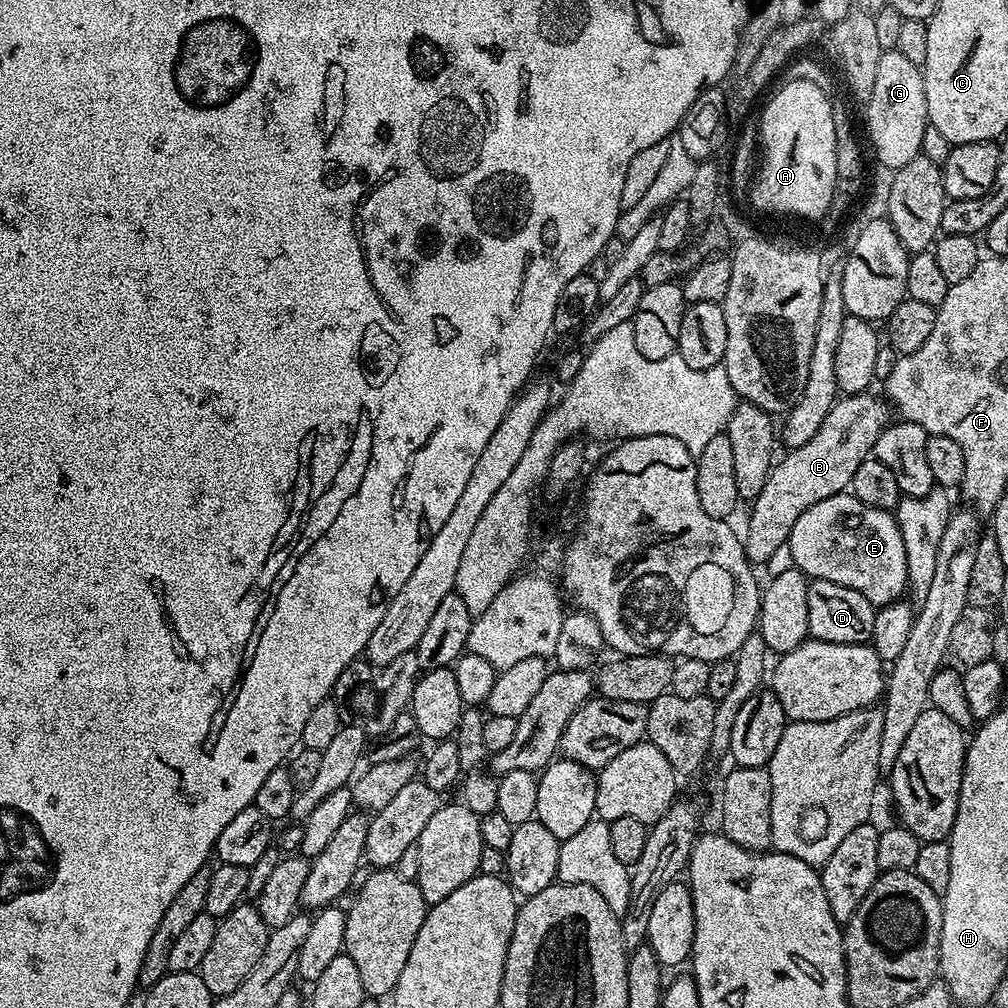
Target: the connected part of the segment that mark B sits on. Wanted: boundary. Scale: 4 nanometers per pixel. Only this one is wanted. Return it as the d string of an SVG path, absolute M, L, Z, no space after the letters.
M871 391L841 395L830 410L830 414L826 414L826 422L818 426L818 434L814 434L814 438L810 438L806 446L785 451L783 453L785 456L781 455L773 463L772 473L766 478L766 486L762 486L762 494L758 494L758 498L751 501L752 513L748 516L748 533L743 533L742 536L744 552L753 566L767 565L770 554L774 554L778 546L787 544L790 530L794 530L794 522L798 522L798 518L802 518L802 514L810 510L814 502L822 502L822 498L839 496L851 489L858 466L862 466L862 462L872 456L872 447L878 442L878 434L882 434L882 430L890 423L889 401L879 395L878 397L872 395Z

